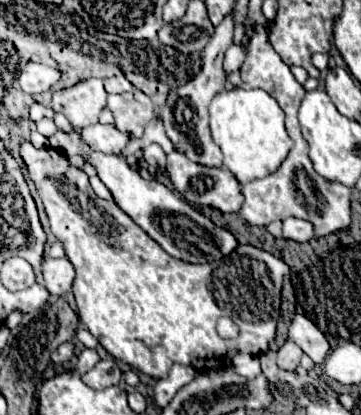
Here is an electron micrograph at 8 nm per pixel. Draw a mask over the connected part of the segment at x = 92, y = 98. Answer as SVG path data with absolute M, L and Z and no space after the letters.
M100 78L82 80L72 88L56 92L52 98L52 110L64 114L78 130L96 124L104 108L106 108L106 90Z

